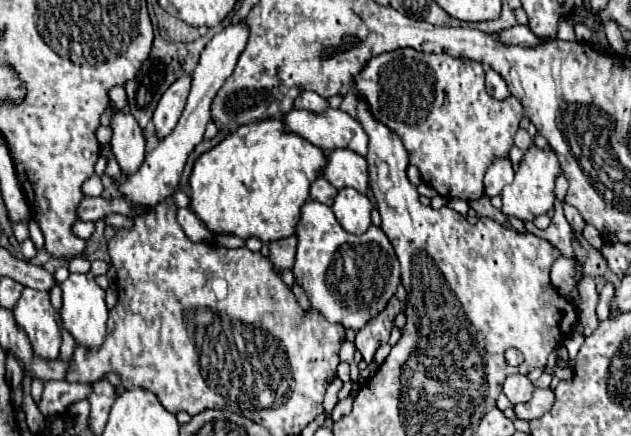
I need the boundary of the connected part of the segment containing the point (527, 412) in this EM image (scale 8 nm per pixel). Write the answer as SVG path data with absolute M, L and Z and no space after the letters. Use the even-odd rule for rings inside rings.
M536 388L534 396L530 402L526 404L516 404L516 416L522 420L534 420L540 418L542 414L546 414L554 404L554 392L552 388Z

